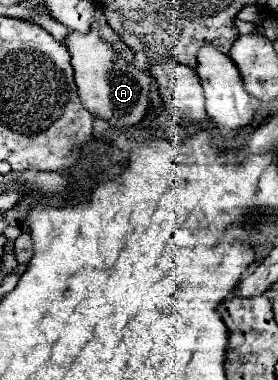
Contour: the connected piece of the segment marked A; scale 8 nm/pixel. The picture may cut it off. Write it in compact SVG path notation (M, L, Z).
M98 24L92 26L90 34L70 34L68 36L68 50L72 54L72 66L78 86L80 102L96 116L110 122L114 128L130 128L138 124L148 108L148 84L150 78L136 70L134 64L122 60L100 36Z

